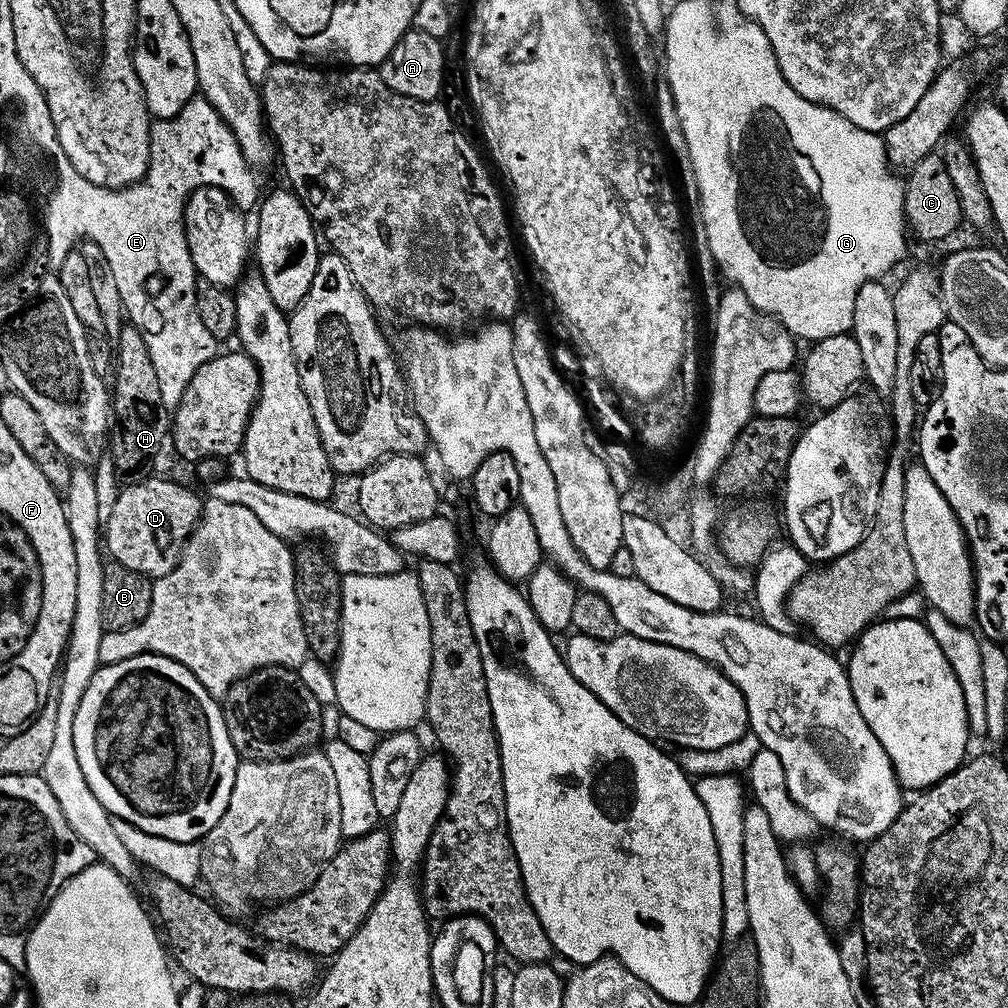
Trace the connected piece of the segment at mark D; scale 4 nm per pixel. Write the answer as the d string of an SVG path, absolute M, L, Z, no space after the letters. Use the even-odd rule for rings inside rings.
M153 478L121 487L110 518L102 526L102 540L106 545L107 555L115 563L126 566L130 570L138 570L149 578L165 576L170 574L170 570L174 570L174 566L180 561L180 552L184 544L192 535L196 523L200 521L202 511L201 497L196 497L186 485L175 484L168 479Z

